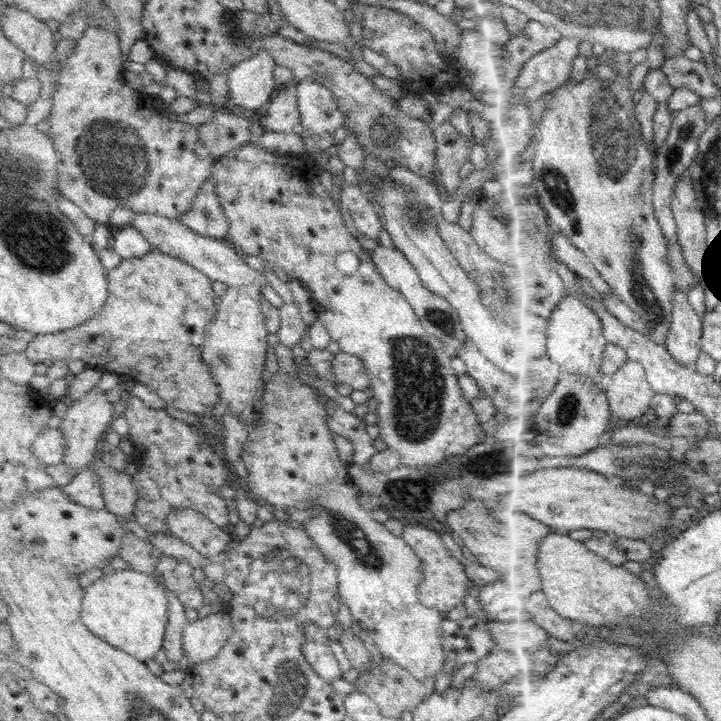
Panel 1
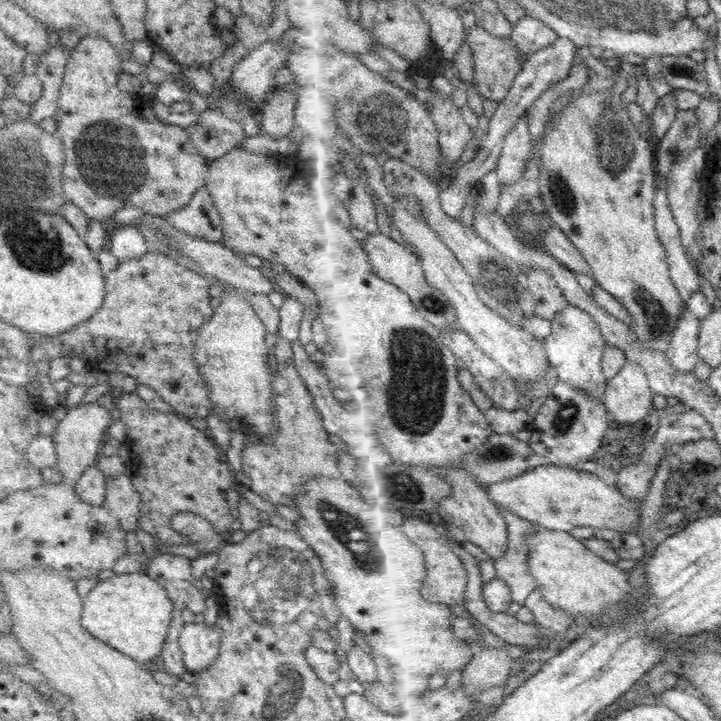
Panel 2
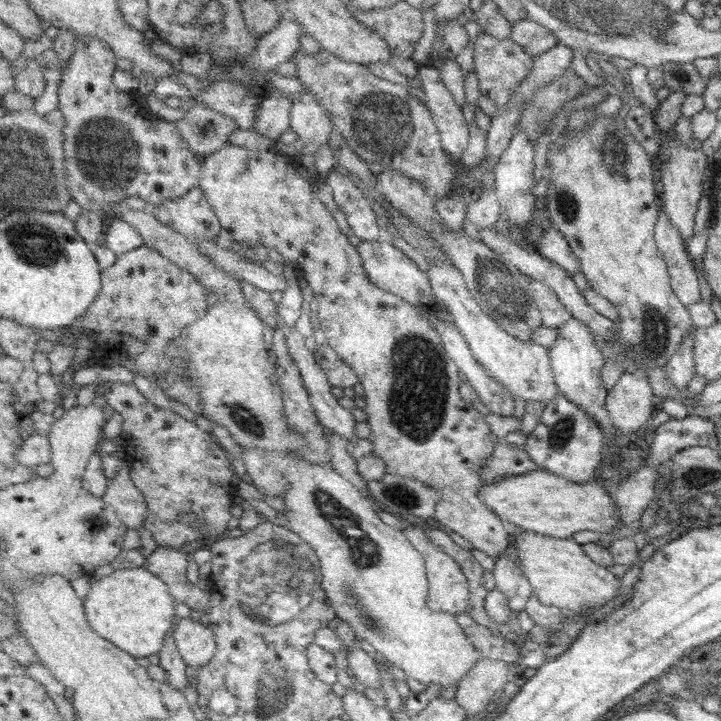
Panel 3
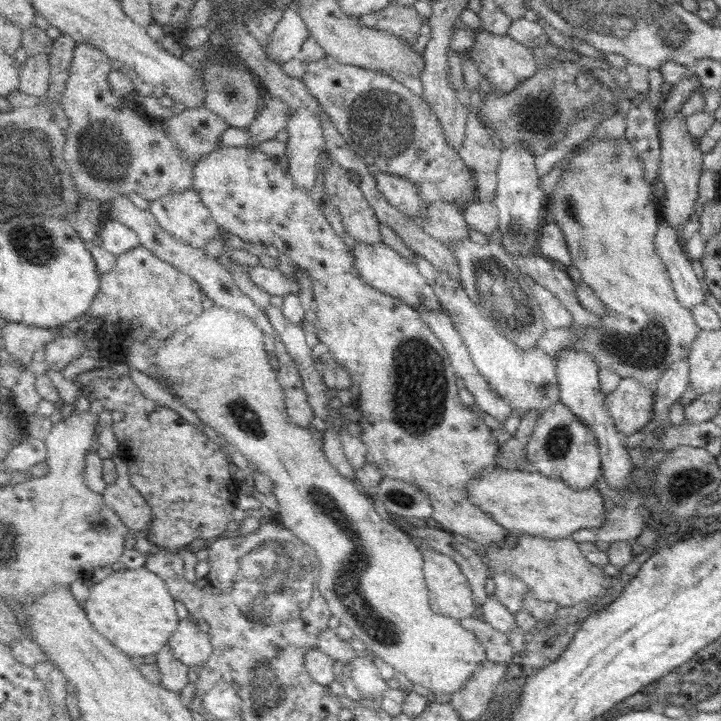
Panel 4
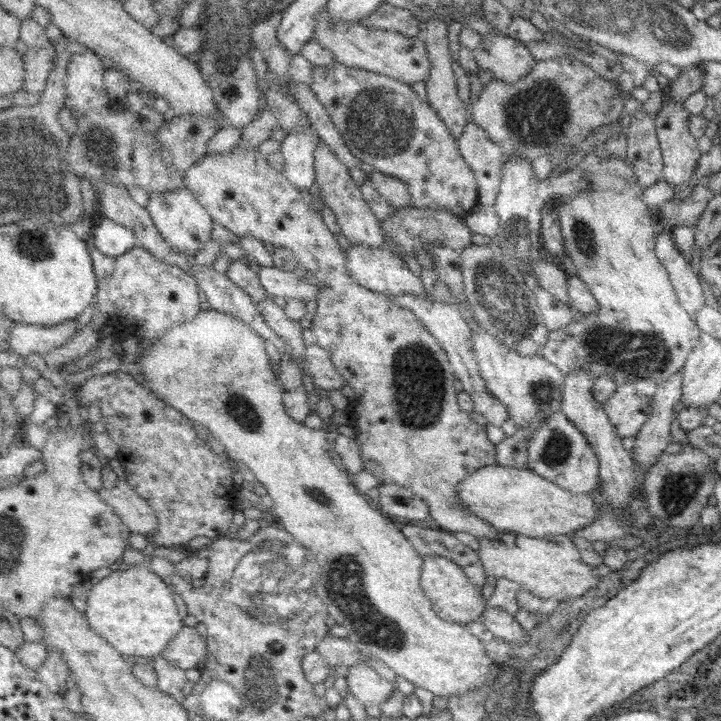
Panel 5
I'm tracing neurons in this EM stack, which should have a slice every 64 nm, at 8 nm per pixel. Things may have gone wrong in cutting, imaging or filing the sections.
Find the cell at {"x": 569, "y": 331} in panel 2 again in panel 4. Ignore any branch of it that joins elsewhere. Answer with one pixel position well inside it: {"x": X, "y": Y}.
{"x": 580, "y": 388}

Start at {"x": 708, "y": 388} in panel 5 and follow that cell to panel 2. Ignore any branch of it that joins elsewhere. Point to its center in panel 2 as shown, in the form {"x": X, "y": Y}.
{"x": 720, "y": 336}

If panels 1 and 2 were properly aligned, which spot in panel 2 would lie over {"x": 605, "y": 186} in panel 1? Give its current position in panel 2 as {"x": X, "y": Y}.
{"x": 604, "y": 185}

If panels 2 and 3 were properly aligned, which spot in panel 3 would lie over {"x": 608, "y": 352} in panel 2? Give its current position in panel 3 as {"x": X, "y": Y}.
{"x": 609, "y": 357}

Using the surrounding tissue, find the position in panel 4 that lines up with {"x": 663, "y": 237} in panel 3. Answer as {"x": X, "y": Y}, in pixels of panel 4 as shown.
{"x": 663, "y": 237}

